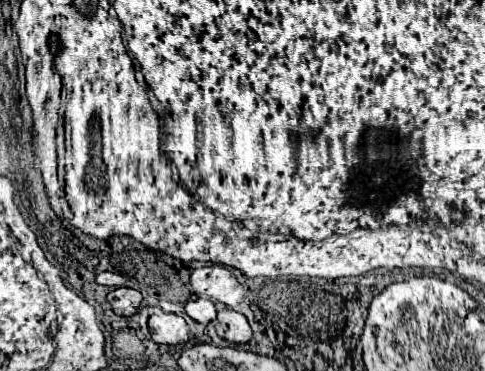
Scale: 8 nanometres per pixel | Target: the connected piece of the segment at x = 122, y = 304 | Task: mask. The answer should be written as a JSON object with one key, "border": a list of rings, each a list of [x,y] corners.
{"border":[[[119,287],[119,289],[111,289],[107,295],[107,301],[113,307],[115,315],[135,315],[139,311],[141,305],[141,293],[135,289],[127,289],[127,287]]]}

